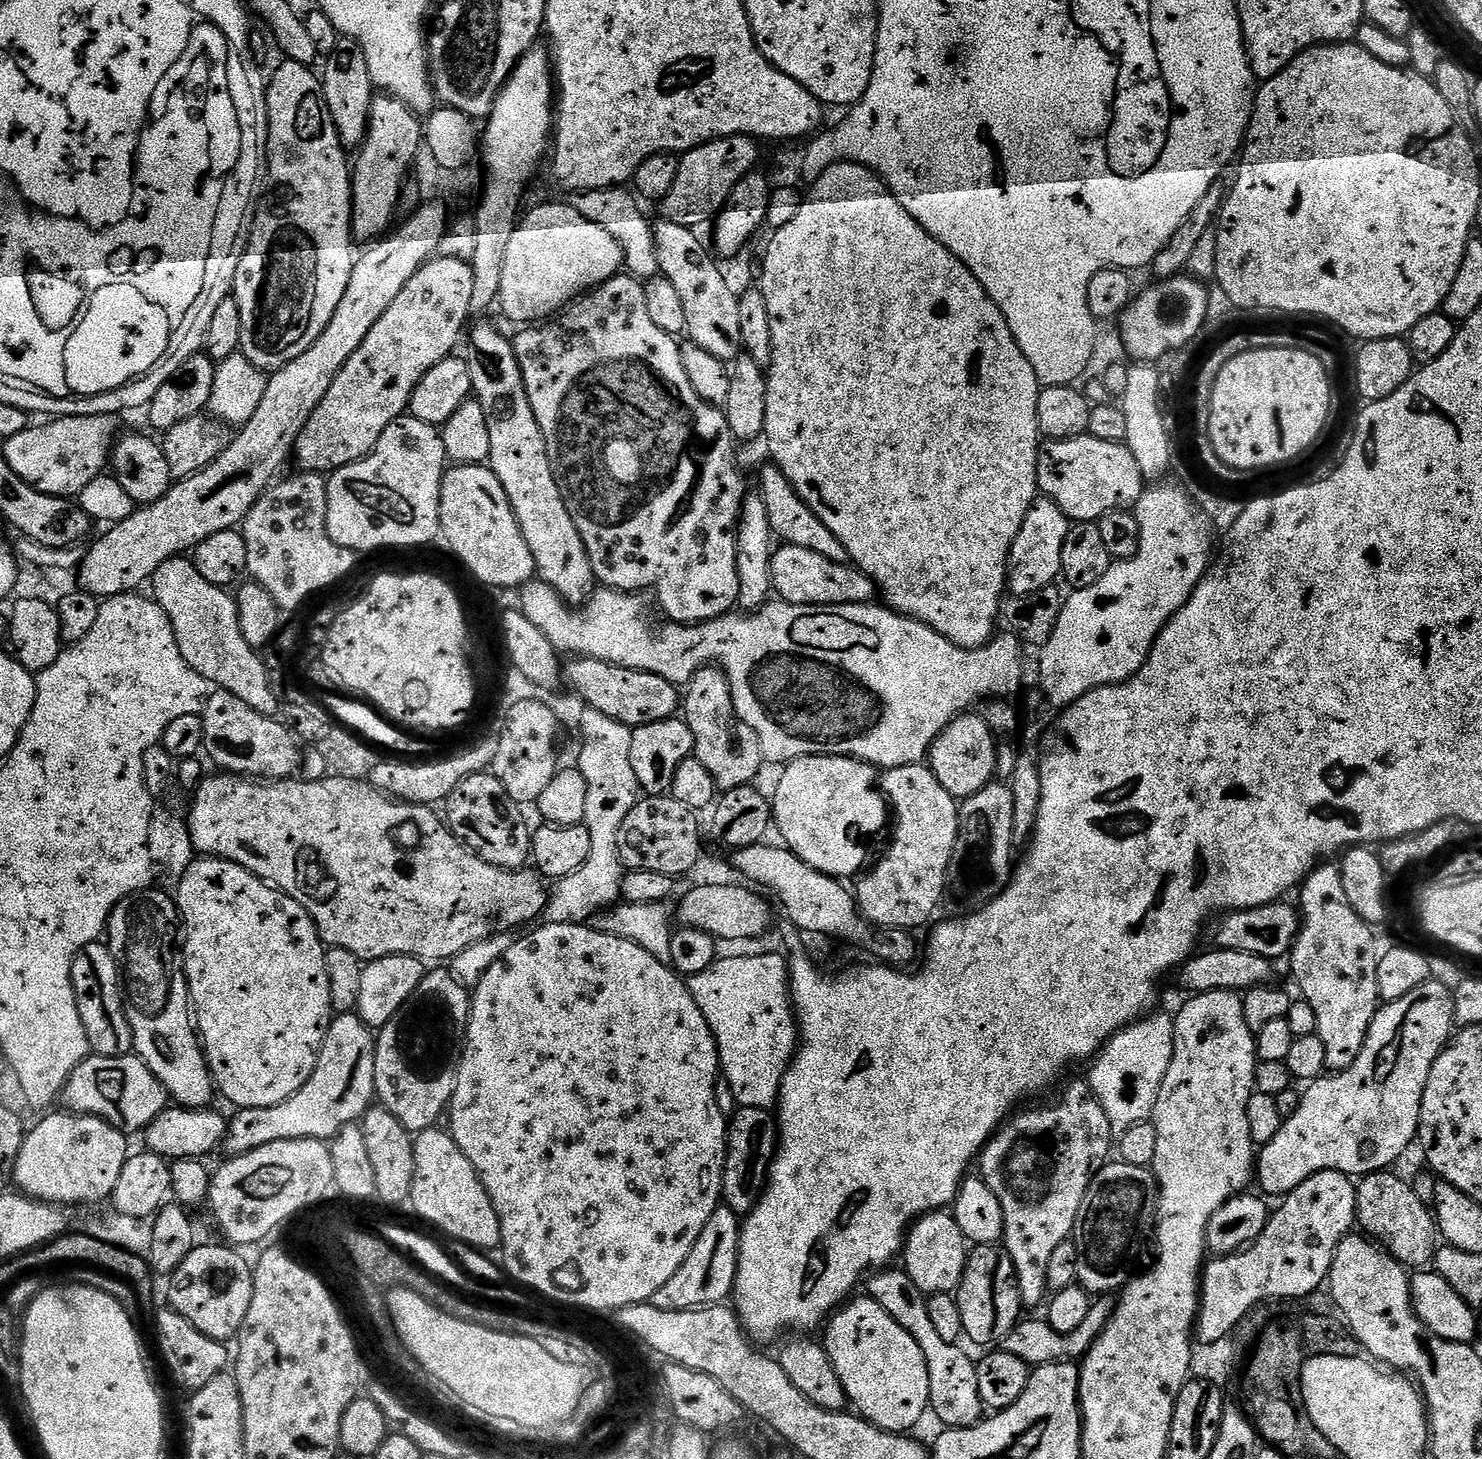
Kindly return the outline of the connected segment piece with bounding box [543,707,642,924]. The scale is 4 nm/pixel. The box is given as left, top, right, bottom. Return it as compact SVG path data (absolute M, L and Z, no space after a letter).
M585 707L583 711L578 720L582 746L576 766L586 780L583 824L590 830L590 855L574 874L566 874L566 878L555 881L543 914L549 924L588 924L592 917L608 911L620 900L626 869L618 854L618 830L642 796L630 761L633 729L593 708Z

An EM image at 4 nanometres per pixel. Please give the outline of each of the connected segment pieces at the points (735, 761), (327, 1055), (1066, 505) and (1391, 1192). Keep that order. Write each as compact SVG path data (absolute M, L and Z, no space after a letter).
M715 666L699 668L682 696L682 719L693 735L693 753L714 778L721 793L743 788L755 781L762 763L758 734L736 716L727 676Z
M342 1012L339 1013L333 1019L332 1025L328 1027L328 1033L326 1034L326 1038L322 1042L322 1050L318 1054L318 1062L314 1066L314 1074L310 1074L310 1078L306 1082L306 1086L302 1086L302 1090L298 1090L298 1094L294 1094L290 1098L286 1098L286 1102L278 1102L278 1106L258 1106L257 1108L241 1108L239 1111L237 1111L235 1114L237 1115L236 1117L231 1117L231 1119L228 1120L228 1135L225 1136L224 1138L224 1143L222 1145L223 1151L228 1151L227 1155L229 1157L234 1157L234 1156L241 1156L242 1154L246 1154L250 1150L258 1150L258 1146L266 1146L270 1142L286 1142L287 1140L323 1140L325 1142L331 1141L332 1137L338 1135L341 1130L346 1127L348 1124L355 1124L357 1121L363 1117L364 1113L368 1111L369 1108L373 1107L374 1104L374 1097L376 1096L376 1036L374 1035L373 1029L369 1028L367 1024L364 1023L364 1019L360 1017L356 1012Z
M1085 434L1069 440L1048 440L1041 447L1036 487L1063 510L1069 521L1095 522L1108 512L1136 505L1144 493L1146 477L1127 444L1102 442L1102 438Z
M1393 1171L1373 1172L1357 1183L1356 1214L1361 1231L1404 1267L1420 1270L1435 1259L1440 1240L1435 1213L1413 1192L1410 1182L1394 1175Z

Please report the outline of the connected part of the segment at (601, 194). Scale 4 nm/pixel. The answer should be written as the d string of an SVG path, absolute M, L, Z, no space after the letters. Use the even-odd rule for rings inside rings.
M617 186L599 188L593 192L574 192L571 193L570 203L574 210L578 210L578 214L582 214L582 218L590 218L590 222L602 226L602 230L606 230L606 234L610 234L610 238L614 238L614 242L618 242L624 255L624 268L631 275L641 282L651 280L658 272L656 247L652 241L653 227L644 221L643 214L636 209L636 204L632 201L633 193L624 191L628 190Z

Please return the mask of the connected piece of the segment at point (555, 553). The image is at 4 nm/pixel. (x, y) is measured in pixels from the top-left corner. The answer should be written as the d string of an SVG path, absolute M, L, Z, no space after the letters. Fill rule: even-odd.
M476 322L471 325L472 341L468 344L468 353L466 359L468 361L468 369L470 370L470 382L472 383L472 396L482 406L482 411L486 414L486 431L490 434L490 454L488 455L488 464L492 469L492 473L498 478L498 482L502 482L502 490L506 490L506 498L510 498L510 506L514 510L514 518L518 522L518 526L522 530L522 538L526 538L526 546L530 546L530 554L536 563L536 576L545 584L556 591L558 595L564 599L564 603L569 606L583 606L588 603L594 589L597 587L598 581L594 570L590 566L590 558L586 554L586 546L582 542L582 534L578 534L578 526L574 526L574 518L570 518L570 510L566 510L566 502L562 498L562 490L558 490L558 482L554 478L554 470L550 466L550 454L546 454L546 438L542 438L542 430L538 426L538 422L534 418L534 410L530 406L530 398L524 389L524 379L522 378L522 370L518 366L518 358L516 352L512 349L512 340L504 337L498 329L492 324L480 324L484 322Z

